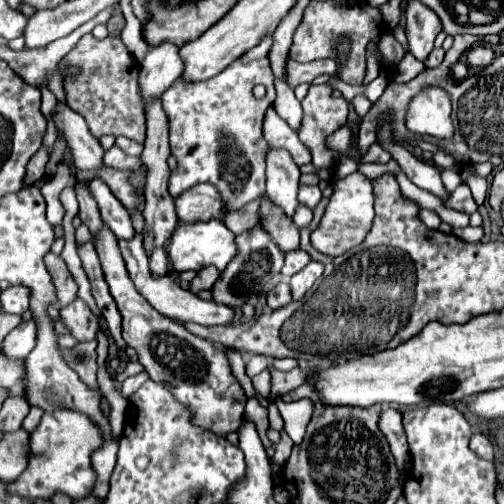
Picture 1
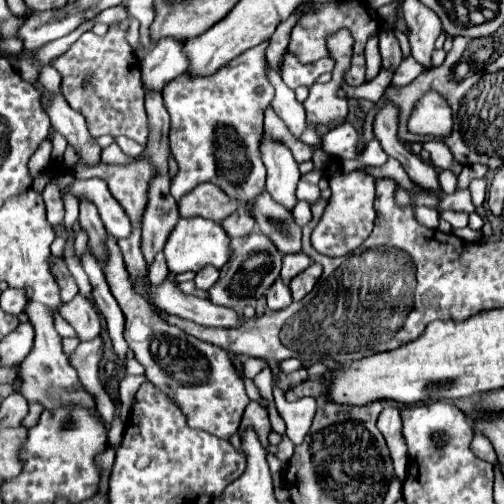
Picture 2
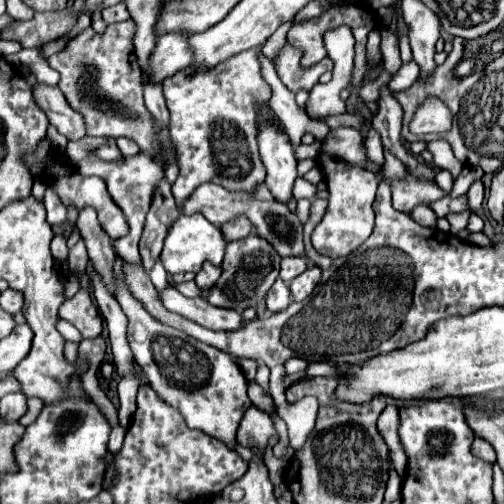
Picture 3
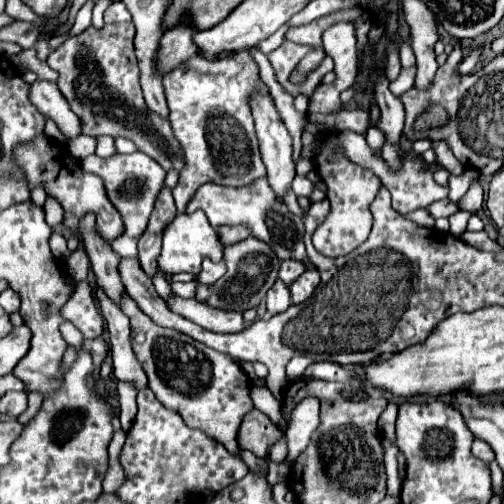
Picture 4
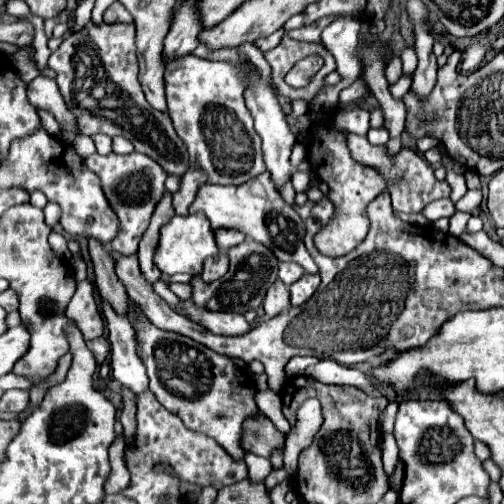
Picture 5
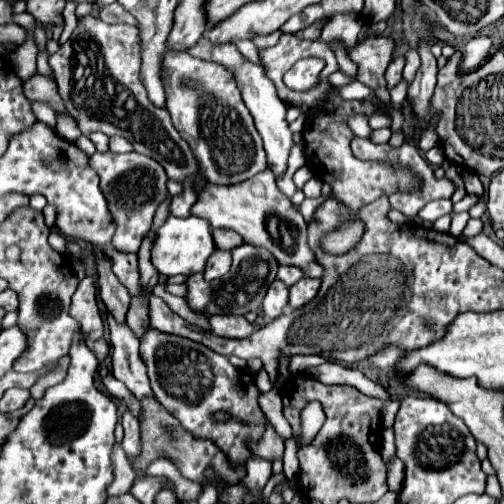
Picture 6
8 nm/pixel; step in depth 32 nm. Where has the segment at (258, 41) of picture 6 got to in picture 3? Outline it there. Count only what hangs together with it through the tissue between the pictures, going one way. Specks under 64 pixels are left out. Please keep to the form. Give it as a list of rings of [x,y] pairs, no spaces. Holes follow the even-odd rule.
[[[292,20],[284,22],[284,24],[262,44],[264,56],[268,56],[268,60],[274,60],[274,58],[276,58],[276,52],[280,52],[280,48],[284,48],[284,42],[288,42],[288,40],[286,40],[286,34],[288,34],[290,26],[292,26]]]

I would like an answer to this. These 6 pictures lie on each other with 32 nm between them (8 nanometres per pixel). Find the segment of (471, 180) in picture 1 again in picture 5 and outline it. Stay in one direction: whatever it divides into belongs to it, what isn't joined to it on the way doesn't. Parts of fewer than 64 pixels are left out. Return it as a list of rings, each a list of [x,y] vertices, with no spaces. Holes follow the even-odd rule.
[[[468,190],[468,192],[456,202],[456,210],[472,212],[472,210],[480,208],[480,202],[482,202],[482,190]]]

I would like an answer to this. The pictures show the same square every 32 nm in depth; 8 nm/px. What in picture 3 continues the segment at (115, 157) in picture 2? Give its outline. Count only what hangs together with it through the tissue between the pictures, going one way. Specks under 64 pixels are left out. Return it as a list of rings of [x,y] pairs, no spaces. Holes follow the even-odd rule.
[[[108,140],[104,146],[100,146],[98,148],[100,152],[98,152],[98,156],[102,158],[102,160],[108,160],[108,162],[112,162],[112,160],[120,160],[122,158],[122,152],[118,150],[118,146],[116,146],[116,140]]]

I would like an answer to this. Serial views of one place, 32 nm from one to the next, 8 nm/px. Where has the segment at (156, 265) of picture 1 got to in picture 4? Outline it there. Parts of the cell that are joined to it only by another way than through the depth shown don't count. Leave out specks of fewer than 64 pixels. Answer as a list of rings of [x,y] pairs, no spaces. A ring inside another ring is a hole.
[[[156,268],[156,274],[152,276],[152,282],[154,282],[154,288],[156,288],[156,292],[164,298],[164,296],[168,296],[168,292],[170,292],[170,280],[168,280],[168,276],[166,274],[162,274],[160,272],[160,268]]]

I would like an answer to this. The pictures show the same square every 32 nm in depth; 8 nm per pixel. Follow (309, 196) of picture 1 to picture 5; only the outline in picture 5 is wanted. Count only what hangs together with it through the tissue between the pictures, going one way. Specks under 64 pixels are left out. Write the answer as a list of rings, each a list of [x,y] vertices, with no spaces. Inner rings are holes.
[[[296,172],[292,176],[292,186],[296,192],[306,192],[310,188],[310,172]]]

